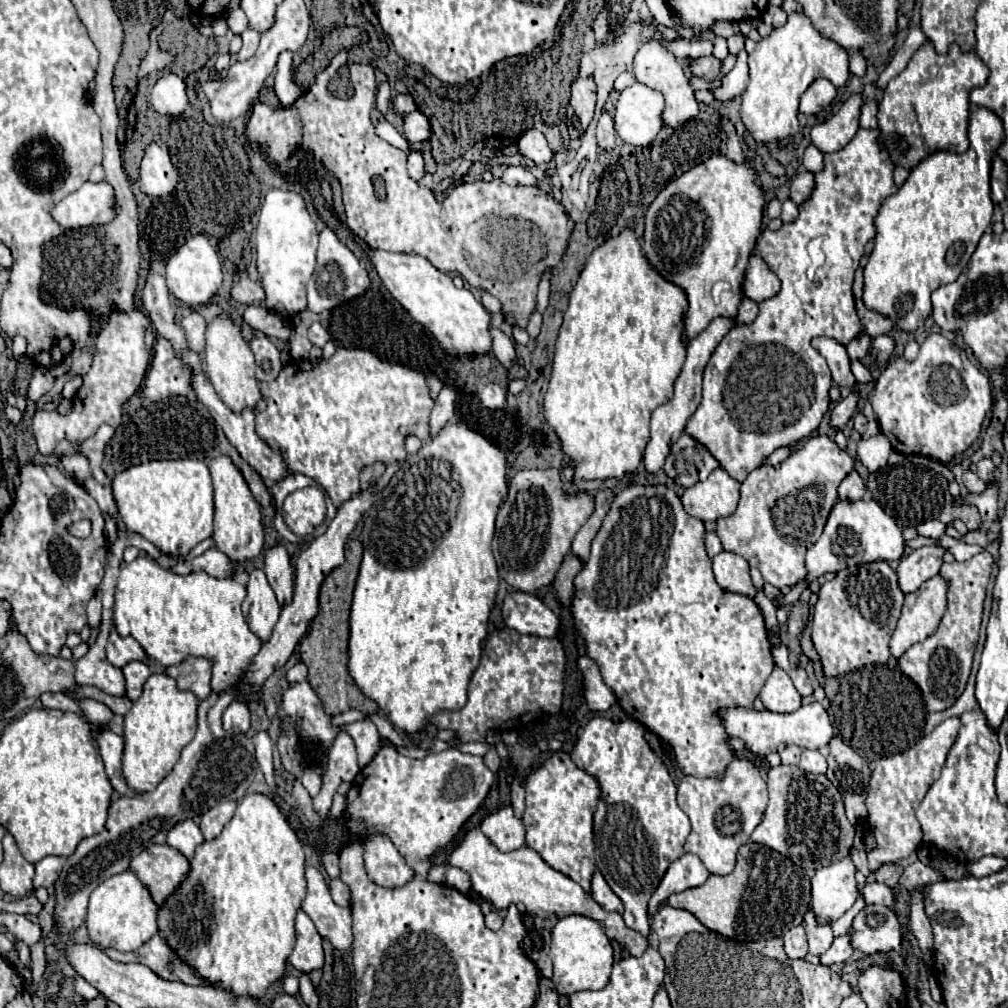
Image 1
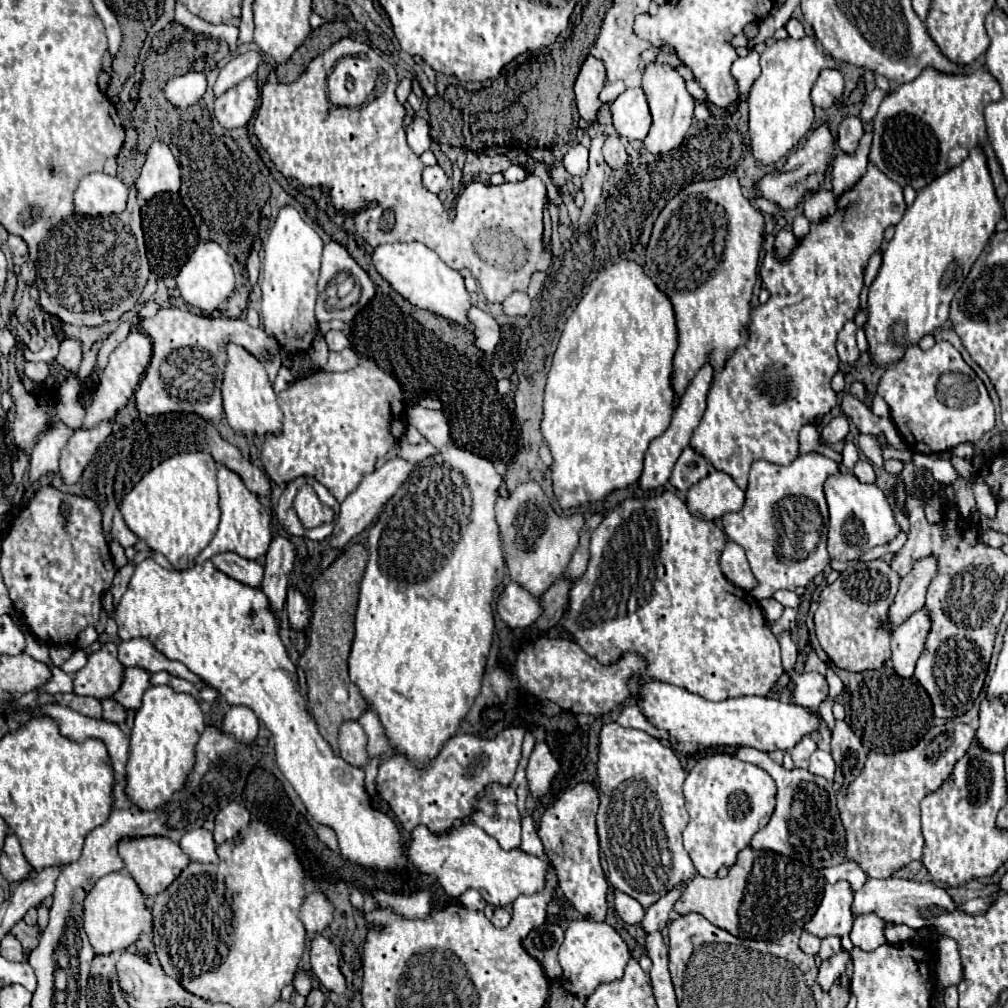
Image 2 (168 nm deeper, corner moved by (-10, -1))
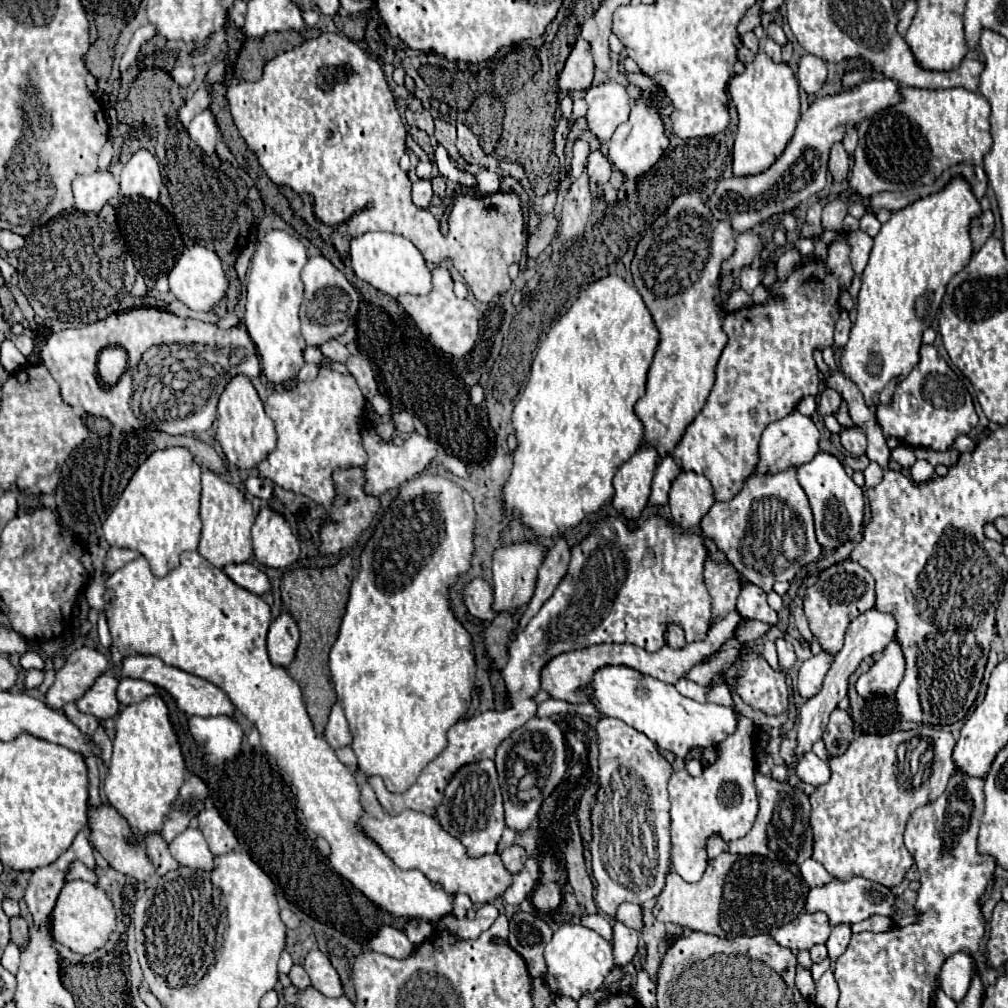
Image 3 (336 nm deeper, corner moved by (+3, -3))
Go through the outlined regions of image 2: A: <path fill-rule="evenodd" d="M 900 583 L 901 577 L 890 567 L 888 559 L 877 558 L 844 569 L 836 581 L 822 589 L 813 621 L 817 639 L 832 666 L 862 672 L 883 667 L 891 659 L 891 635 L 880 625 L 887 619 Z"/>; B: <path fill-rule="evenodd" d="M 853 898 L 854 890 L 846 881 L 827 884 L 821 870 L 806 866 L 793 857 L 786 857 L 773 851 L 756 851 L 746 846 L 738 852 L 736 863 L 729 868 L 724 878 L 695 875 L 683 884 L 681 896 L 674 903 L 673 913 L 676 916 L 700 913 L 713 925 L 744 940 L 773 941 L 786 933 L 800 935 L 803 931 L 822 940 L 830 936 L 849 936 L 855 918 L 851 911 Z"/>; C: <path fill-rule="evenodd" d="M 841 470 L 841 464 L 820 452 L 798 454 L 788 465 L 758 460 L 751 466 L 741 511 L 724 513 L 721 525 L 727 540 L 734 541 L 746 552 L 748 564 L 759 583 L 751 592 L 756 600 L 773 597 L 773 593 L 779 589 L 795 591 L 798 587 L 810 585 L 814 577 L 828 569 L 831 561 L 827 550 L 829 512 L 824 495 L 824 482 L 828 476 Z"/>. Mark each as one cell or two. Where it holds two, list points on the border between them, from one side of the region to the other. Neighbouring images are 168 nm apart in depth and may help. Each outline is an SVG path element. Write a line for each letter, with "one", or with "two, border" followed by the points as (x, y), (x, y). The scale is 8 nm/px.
A: one
B: two, border (826, 883), (821, 900), (813, 915), (802, 927), (803, 930)
C: one

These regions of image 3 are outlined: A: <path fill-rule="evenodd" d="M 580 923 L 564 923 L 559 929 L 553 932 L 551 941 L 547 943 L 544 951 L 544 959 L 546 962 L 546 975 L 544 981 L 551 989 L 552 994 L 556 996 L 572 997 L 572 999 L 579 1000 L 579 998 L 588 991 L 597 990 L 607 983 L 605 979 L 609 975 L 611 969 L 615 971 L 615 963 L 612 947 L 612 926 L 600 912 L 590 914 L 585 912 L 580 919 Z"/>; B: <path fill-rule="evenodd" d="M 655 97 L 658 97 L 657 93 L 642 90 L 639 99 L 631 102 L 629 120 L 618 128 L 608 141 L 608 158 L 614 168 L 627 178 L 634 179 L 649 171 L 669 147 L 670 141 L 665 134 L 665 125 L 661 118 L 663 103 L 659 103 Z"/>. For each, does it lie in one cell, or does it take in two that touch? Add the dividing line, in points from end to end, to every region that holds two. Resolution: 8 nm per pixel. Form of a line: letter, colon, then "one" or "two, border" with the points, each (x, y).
A: two, border (578, 923), (597, 931), (611, 942)
B: one

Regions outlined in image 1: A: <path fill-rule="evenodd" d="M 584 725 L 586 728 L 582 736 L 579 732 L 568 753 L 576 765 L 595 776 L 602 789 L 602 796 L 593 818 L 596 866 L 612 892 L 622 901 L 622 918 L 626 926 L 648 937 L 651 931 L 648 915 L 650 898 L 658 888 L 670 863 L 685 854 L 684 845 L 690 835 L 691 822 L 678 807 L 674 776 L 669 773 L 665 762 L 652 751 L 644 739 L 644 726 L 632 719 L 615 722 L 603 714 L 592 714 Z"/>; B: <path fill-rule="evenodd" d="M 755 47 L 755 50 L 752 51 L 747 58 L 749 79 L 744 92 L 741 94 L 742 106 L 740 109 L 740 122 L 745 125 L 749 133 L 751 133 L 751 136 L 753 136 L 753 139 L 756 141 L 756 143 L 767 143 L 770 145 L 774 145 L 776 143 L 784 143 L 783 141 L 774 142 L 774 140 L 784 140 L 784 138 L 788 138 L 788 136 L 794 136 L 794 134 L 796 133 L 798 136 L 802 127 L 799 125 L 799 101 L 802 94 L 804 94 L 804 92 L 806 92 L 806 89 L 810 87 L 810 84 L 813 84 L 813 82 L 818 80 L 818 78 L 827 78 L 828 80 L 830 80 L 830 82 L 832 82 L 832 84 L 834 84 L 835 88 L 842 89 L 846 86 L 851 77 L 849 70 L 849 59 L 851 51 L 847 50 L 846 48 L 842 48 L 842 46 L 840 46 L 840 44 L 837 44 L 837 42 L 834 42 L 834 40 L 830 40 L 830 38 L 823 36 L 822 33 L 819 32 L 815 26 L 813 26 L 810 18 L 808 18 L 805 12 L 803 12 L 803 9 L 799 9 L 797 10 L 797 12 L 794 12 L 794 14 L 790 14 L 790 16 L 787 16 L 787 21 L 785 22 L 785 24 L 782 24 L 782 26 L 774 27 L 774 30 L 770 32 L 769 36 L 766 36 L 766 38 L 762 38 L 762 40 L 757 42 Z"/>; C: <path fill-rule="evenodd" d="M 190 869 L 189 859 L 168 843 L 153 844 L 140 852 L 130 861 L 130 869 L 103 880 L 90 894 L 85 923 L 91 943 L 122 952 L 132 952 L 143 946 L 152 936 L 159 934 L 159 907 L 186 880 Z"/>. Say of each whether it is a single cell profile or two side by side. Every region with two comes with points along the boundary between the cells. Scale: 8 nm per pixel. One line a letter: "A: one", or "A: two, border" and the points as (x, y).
A: one
B: one
C: two, border (128, 869), (147, 888), (151, 898), (158, 907)

